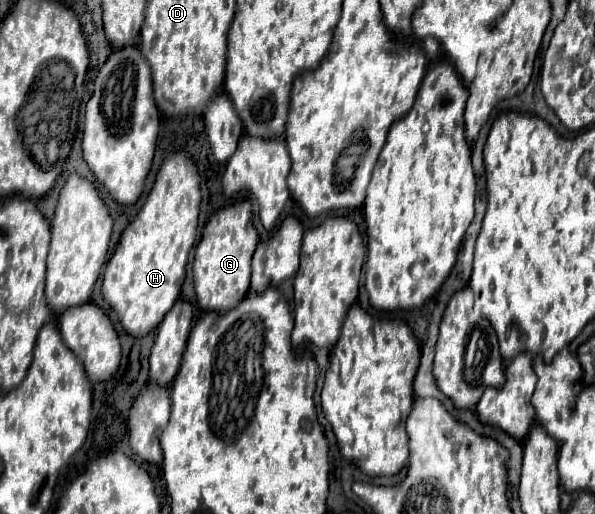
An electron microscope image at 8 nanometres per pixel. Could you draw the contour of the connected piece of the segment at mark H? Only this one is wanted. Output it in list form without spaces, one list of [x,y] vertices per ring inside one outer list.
[[[184,150],[168,154],[158,168],[154,188],[150,190],[144,206],[140,208],[136,218],[128,224],[128,228],[122,232],[116,250],[104,268],[102,296],[114,308],[114,312],[120,318],[122,328],[130,336],[146,336],[150,330],[154,330],[162,322],[166,312],[174,306],[176,298],[180,296],[180,288],[186,276],[188,254],[196,242],[200,198],[202,198],[200,196],[200,176],[198,176],[198,168],[194,160]]]

